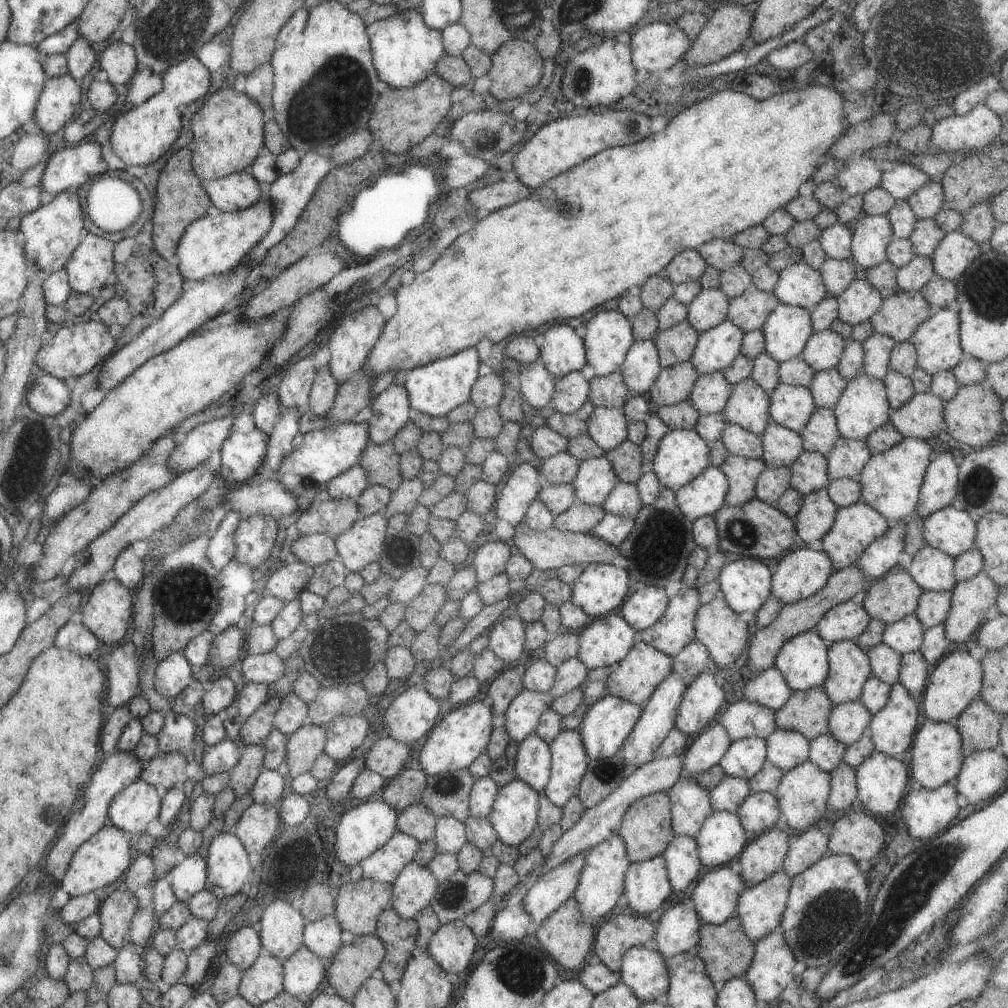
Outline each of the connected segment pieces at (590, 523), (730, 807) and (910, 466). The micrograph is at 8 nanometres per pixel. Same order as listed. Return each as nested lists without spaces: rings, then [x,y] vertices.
[[[575,500],[567,510],[554,517],[551,527],[568,532],[590,532],[603,516],[605,510],[601,506],[589,506]]]
[[[735,777],[724,778],[709,791],[709,804],[712,811],[734,813],[739,804],[750,794],[748,783]]]
[[[903,437],[899,444],[886,452],[872,455],[855,477],[860,487],[860,498],[866,506],[875,510],[889,523],[902,522],[915,510],[918,491],[923,476],[935,450],[927,442],[917,438]]]

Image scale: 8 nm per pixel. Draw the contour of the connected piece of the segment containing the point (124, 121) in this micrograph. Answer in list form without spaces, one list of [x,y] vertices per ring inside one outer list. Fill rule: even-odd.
[[[191,55],[169,66],[160,75],[160,78],[162,86],[159,92],[153,94],[142,104],[133,106],[133,108],[119,114],[113,122],[109,135],[111,151],[124,165],[143,165],[146,167],[159,159],[159,156],[163,156],[180,134],[180,108],[199,98],[204,98],[213,83],[207,68],[204,68]]]

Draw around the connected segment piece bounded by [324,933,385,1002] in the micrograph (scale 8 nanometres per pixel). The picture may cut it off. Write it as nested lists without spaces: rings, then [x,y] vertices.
[[[373,933],[354,936],[349,944],[340,945],[333,954],[324,978],[328,986],[335,990],[336,996],[350,1002],[359,986],[381,964],[384,954],[381,940]]]

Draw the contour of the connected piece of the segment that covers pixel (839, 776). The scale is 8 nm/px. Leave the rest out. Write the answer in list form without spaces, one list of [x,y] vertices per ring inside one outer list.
[[[840,763],[829,776],[829,795],[826,799],[827,810],[850,810],[851,802],[857,797],[854,769]]]

